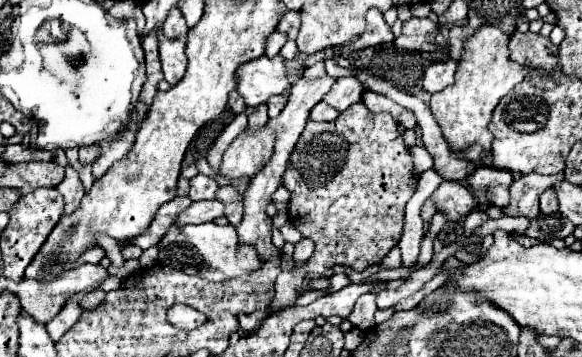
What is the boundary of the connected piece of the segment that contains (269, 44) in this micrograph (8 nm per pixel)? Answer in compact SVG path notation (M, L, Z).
M274 31L272 35L268 35L270 39L266 39L266 57L274 57L280 53L280 49L284 47L284 43L288 41L286 35L282 35L280 31Z

